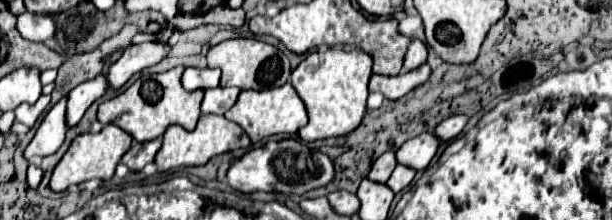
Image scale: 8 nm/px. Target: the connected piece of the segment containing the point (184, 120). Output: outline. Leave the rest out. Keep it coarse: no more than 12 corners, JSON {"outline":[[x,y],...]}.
{"outline":[[183,66],[141,76],[99,104],[97,120],[137,142],[167,126],[193,130],[203,90],[181,86]]}

